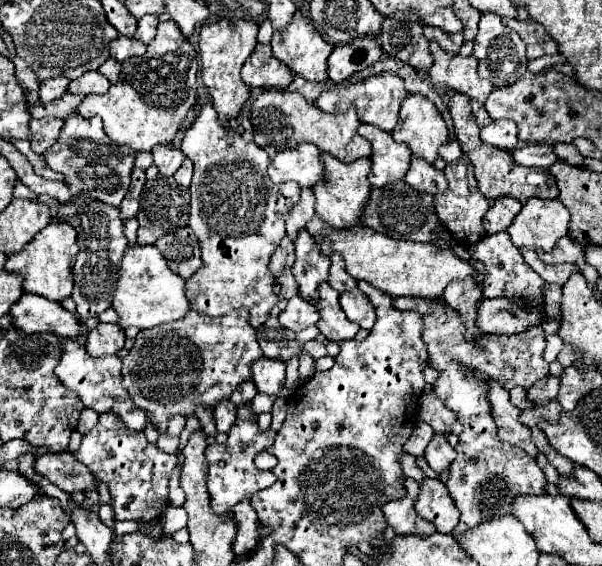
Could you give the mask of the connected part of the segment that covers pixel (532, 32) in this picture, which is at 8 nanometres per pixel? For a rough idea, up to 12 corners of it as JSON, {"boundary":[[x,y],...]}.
{"boundary":[[503,19],[527,43],[527,59],[557,53],[557,43],[531,21]]}

